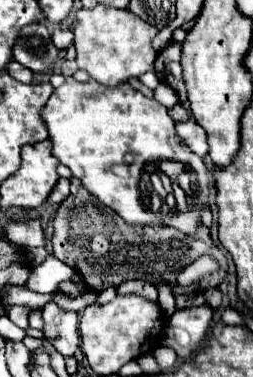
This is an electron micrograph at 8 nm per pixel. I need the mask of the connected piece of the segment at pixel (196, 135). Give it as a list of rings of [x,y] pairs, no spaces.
[[[180,121],[176,123],[176,133],[180,139],[200,157],[208,153],[208,143],[206,143],[206,131],[196,123],[196,121]]]

